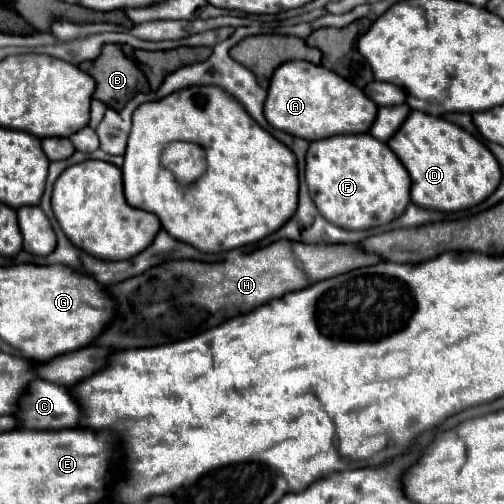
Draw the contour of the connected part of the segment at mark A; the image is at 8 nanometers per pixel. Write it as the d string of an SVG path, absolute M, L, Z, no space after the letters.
M291 61L275 69L263 113L271 127L305 141L317 141L333 135L367 133L375 121L377 109L379 107L367 99L359 87L337 73L307 61Z

